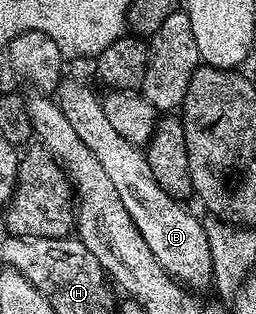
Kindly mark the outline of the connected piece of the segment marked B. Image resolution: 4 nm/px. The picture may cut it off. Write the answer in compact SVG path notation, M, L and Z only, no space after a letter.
M64 80L54 92L54 101L59 106L62 116L66 116L66 120L70 120L74 132L78 132L78 140L82 140L82 144L86 144L86 148L90 148L90 152L94 152L94 156L98 156L98 164L102 164L102 168L106 168L106 176L110 176L114 188L118 188L118 200L122 200L122 208L126 208L126 212L130 214L130 220L134 222L142 240L146 242L146 248L150 248L150 252L154 254L165 273L169 277L175 278L181 286L189 291L200 292L196 290L209 289L212 286L212 261L210 260L210 244L204 231L203 221L199 217L196 219L184 207L187 205L183 201L169 196L158 184L158 180L154 180L154 172L150 172L150 164L145 151L141 147L135 146L130 140L118 136L118 131L111 126L110 120L106 120L106 112L102 112L101 95L99 93L96 95L84 82Z

